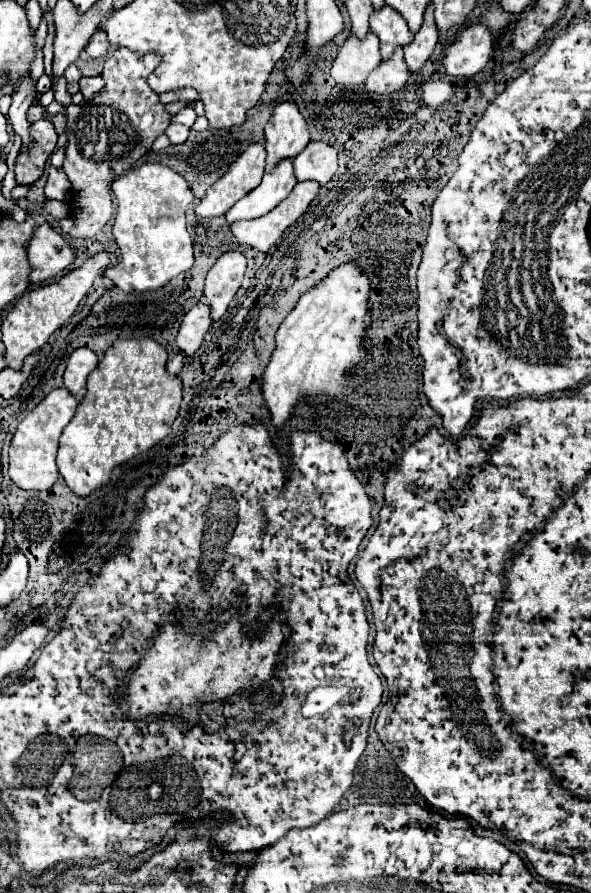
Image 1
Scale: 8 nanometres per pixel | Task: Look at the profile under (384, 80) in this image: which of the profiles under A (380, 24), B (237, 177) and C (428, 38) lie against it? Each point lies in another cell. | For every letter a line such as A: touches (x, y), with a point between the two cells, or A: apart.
A: touches (392, 52)
B: apart
C: touches (405, 61)

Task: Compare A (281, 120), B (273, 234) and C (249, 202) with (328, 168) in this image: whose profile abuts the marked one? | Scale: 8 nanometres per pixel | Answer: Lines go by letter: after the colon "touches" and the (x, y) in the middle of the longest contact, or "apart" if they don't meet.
A: touches (303, 149)
B: touches (310, 179)
C: touches (293, 170)

